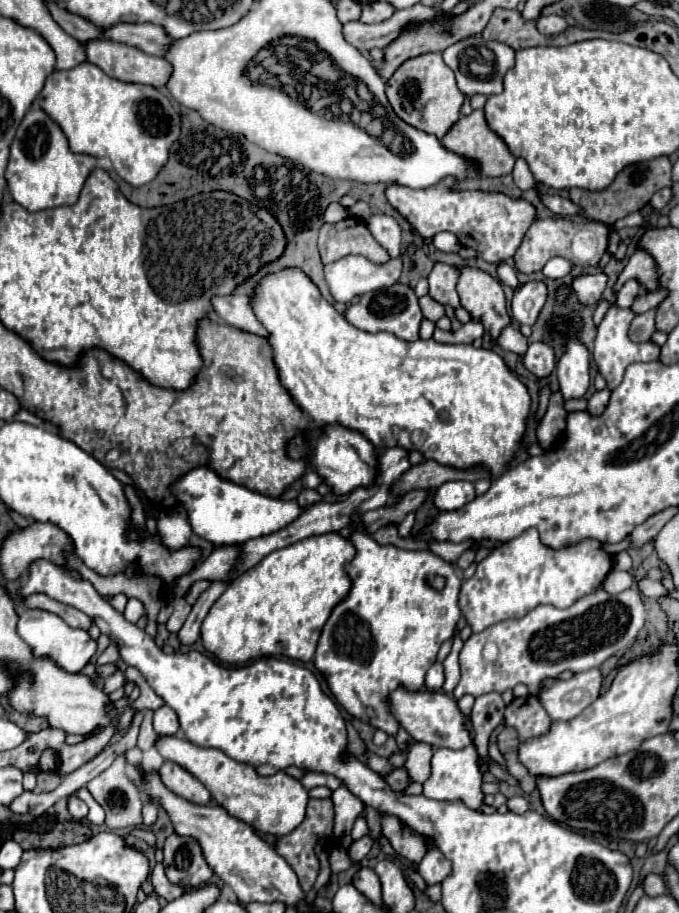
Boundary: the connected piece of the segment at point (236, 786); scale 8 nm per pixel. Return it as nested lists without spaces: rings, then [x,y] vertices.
[[[160,736],[156,742],[158,752],[164,760],[172,760],[192,772],[216,798],[220,806],[224,806],[232,816],[250,824],[256,832],[266,832],[272,836],[286,836],[298,824],[302,824],[308,806],[308,790],[286,772],[276,772],[274,776],[258,776],[254,766],[236,762],[216,748],[200,748],[188,740],[180,740],[174,736]]]

